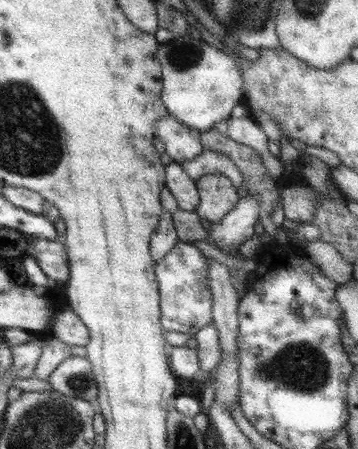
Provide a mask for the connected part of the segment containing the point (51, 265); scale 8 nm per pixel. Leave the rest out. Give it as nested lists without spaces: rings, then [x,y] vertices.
[[[34,237],[30,255],[37,260],[38,266],[48,278],[53,278],[58,284],[65,284],[70,278],[69,262],[65,244],[62,241]]]

